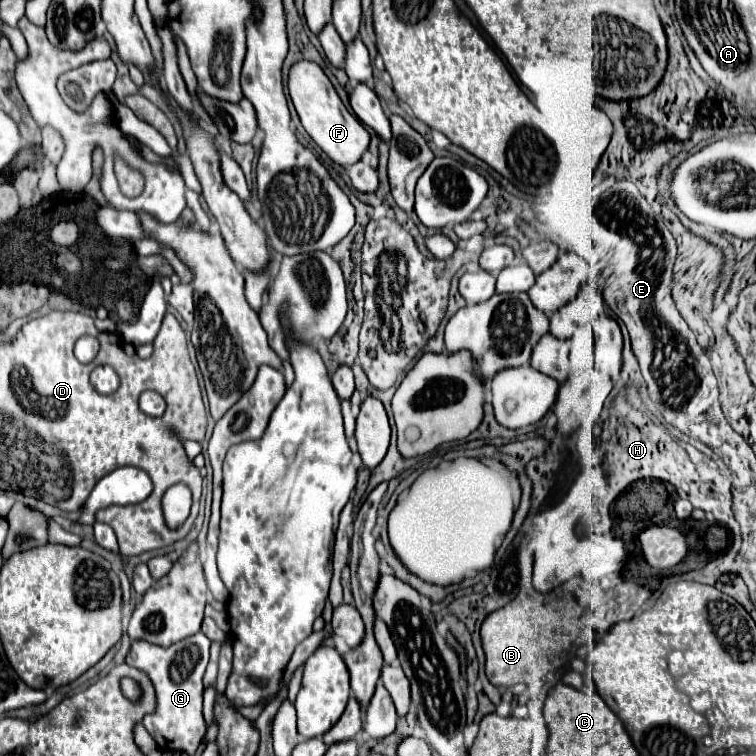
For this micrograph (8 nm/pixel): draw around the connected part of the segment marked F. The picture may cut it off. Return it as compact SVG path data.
M298 60L288 72L288 90L304 130L322 148L322 152L326 152L334 162L344 168L352 162L358 162L362 152L370 144L370 134L366 132L364 124L342 104L324 70L316 62Z

